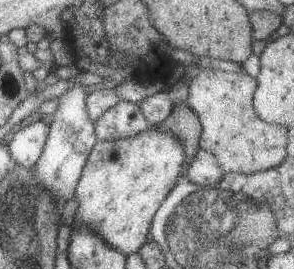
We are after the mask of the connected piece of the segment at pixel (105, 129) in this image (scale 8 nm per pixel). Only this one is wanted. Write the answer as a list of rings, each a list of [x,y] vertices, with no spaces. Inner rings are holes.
[[[122,101],[107,110],[96,122],[100,141],[111,141],[135,137],[147,131],[151,124],[139,104]]]

